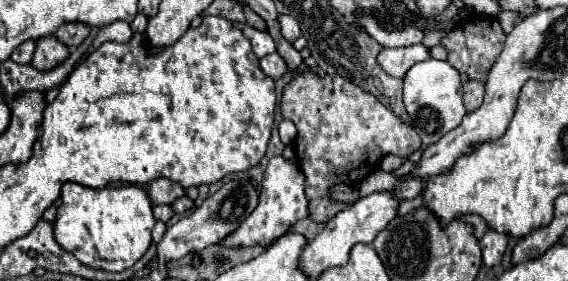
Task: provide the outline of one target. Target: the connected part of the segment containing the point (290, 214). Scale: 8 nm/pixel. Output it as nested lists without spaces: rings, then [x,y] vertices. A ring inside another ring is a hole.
[[[272,157],[262,179],[262,191],[260,191],[260,203],[252,211],[252,215],[240,223],[240,227],[226,237],[226,247],[242,245],[268,245],[280,235],[284,235],[296,221],[304,219],[308,215],[308,201],[304,197],[304,175],[298,169],[296,161],[286,161],[282,157]]]

